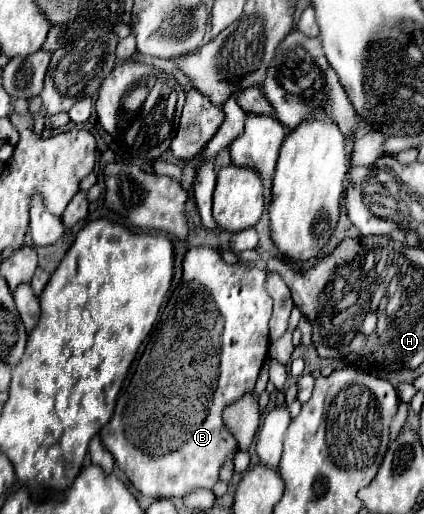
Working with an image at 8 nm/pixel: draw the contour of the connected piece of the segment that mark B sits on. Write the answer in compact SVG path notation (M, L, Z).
M191 248L185 252L185 258L183 258L183 278L179 282L179 286L175 288L175 292L171 294L155 330L149 334L149 340L147 340L147 346L145 346L145 352L141 354L139 362L137 362L137 368L129 380L131 386L125 386L125 390L121 392L119 400L117 400L117 406L115 406L115 414L113 418L101 428L99 432L99 438L103 442L103 446L115 456L115 462L117 466L125 472L125 476L131 480L131 484L143 494L143 496L157 496L157 498L171 498L171 496L179 496L183 498L191 488L213 488L215 482L219 480L219 468L223 464L223 460L227 458L227 454L237 446L237 440L233 438L233 434L225 428L223 420L221 420L221 412L227 404L239 400L243 394L251 392L255 388L255 382L257 382L257 376L263 368L263 362L267 358L267 352L269 352L270 340L269 340L269 321L272 315L273 300L269 294L267 294L266 286L266 270L261 268L253 268L249 264L227 264L219 250L213 250L213 248Z

